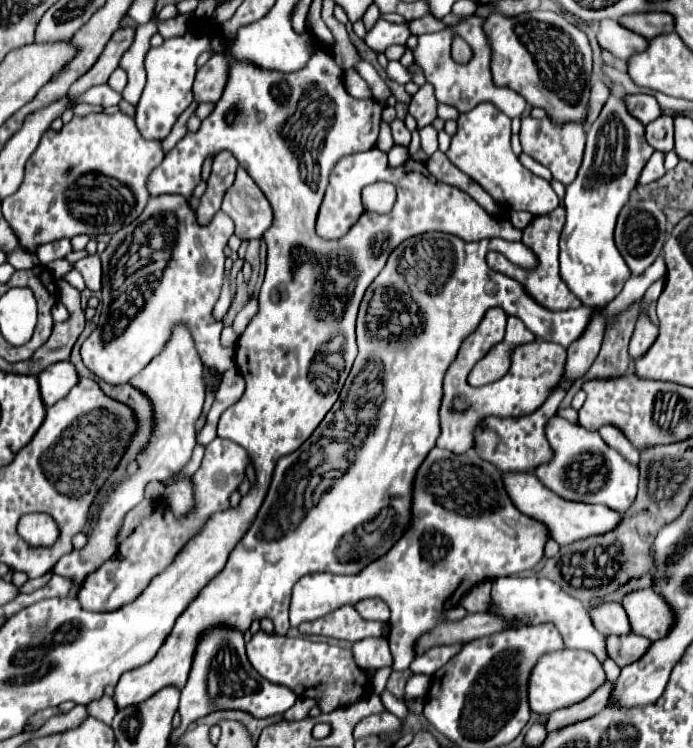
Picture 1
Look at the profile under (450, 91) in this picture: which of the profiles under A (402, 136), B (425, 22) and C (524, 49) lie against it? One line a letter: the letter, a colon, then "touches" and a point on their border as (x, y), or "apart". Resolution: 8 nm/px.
A: apart
B: touches (432, 32)
C: touches (491, 72)

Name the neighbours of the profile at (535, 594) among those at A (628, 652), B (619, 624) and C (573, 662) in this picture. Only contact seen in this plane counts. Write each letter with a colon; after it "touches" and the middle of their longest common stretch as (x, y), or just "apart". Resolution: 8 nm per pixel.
A: touches (606, 648)
B: touches (593, 624)
C: touches (585, 650)

